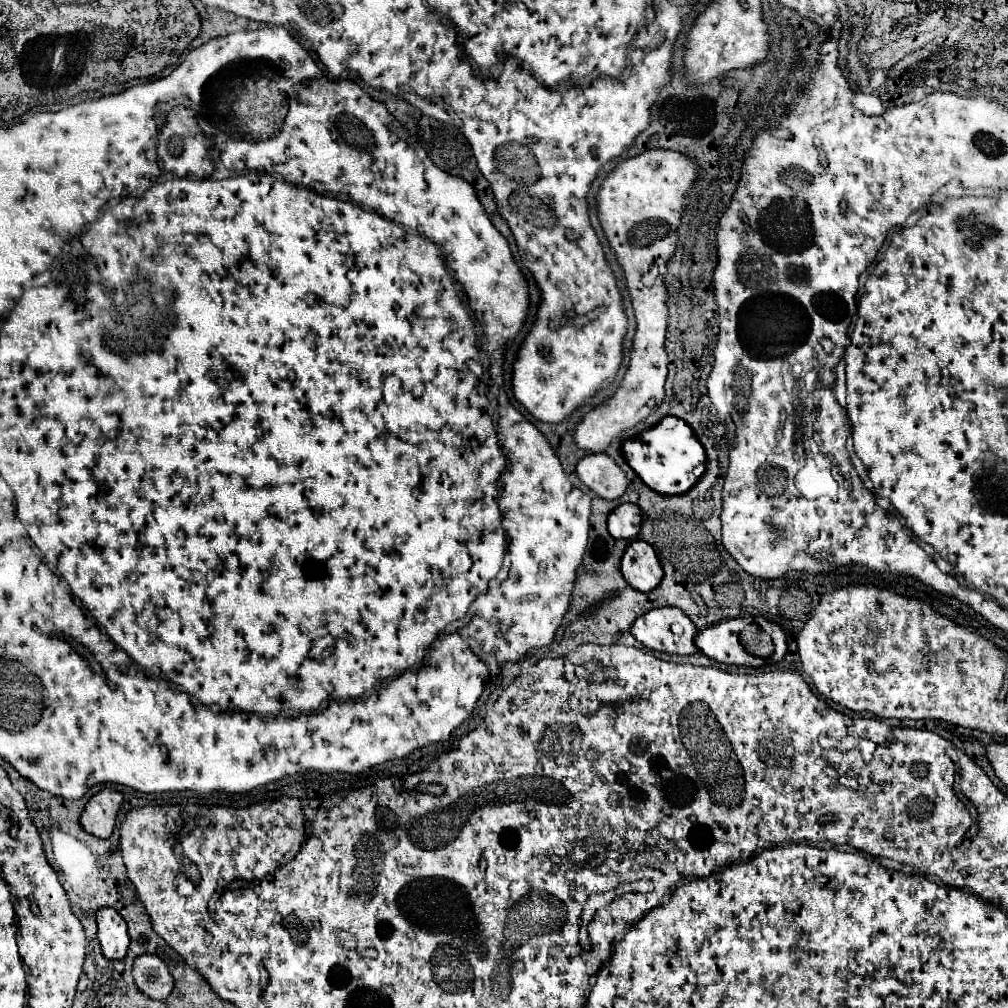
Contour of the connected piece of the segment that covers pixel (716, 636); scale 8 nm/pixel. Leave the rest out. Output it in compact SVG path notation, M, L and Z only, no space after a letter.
M756 616L744 618L726 618L716 622L714 626L706 626L698 632L700 636L700 652L708 658L724 664L744 664L744 666L762 666L766 664L764 658L752 656L740 644L740 630L748 626L748 622L756 622Z

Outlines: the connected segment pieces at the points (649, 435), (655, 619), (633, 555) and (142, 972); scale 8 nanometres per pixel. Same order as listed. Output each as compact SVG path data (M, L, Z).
M666 416L636 438L622 442L622 456L646 486L662 494L682 494L690 490L706 470L706 452L702 444L694 430L676 416Z
M656 608L634 620L632 636L646 648L668 654L696 654L694 636L698 628L678 608Z
M632 540L620 560L620 572L624 580L640 590L650 592L662 580L662 566L656 558L654 548L644 540Z
M142 954L134 960L132 968L136 988L152 1000L164 1000L174 988L174 980L166 964L154 954Z

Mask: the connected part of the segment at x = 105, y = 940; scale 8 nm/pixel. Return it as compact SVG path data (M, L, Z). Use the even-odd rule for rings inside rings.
M104 906L96 912L98 922L98 940L102 946L102 954L108 960L122 960L128 952L128 930L124 918L110 906Z

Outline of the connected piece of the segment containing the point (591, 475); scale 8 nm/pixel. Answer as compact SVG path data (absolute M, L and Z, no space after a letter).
M588 454L576 464L578 478L600 498L618 500L628 486L626 474L606 454Z

